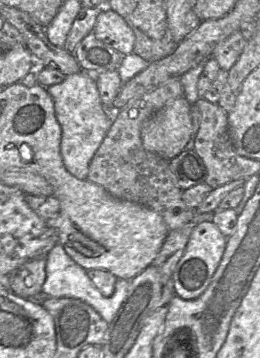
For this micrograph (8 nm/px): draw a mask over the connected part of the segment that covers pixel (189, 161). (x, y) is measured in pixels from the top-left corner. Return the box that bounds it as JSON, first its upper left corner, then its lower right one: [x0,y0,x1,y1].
[169,149,206,190]

